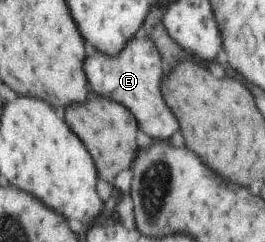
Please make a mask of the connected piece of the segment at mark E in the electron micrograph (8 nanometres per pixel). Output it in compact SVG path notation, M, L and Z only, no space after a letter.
M133 40L118 57L96 50L92 57L87 58L86 73L91 78L93 90L130 108L144 132L157 140L171 140L181 126L163 96L163 59L153 40Z

